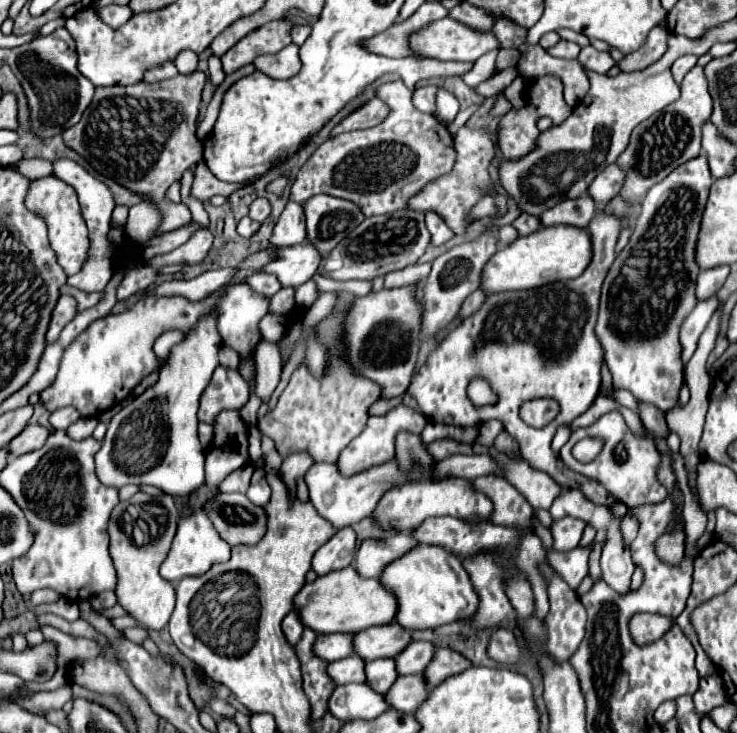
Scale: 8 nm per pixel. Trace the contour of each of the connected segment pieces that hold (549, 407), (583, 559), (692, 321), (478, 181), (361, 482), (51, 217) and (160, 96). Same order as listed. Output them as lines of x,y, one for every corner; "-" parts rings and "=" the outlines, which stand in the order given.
533,399
525,401
519,415
532,427
543,427
549,424
559,413
559,403
555,399
=
600,529
597,530
597,534
593,540
589,544
589,547
577,547
577,549
573,549
573,551
569,551
569,553
559,553
559,551
547,551
545,549
545,553
547,553
547,561
549,561
549,565
551,567
555,567
555,571
569,583
569,587
571,589
577,589
579,587
579,583
581,583
581,579
587,575
587,559
589,559
589,551
592,550
594,544
603,541
606,538
606,530
=
711,297
711,299
705,299
705,301
699,301
695,305
695,309
683,319
683,325
681,325
681,333
679,333
679,341
681,341
681,359
683,363
687,363
691,359
691,355
695,353
697,349
697,341
703,333
703,329
707,327
711,315
715,313
715,309
719,307
719,301
717,297
=
463,127
455,137
457,159
455,159
453,171
439,177
437,181
431,181
421,193
417,193
409,201
409,207
419,209
419,211
437,211
445,219
445,223
453,229
453,233
457,233
457,235
465,233
465,229
469,227
467,211
485,195
487,189
493,187
487,167
495,155
495,149
497,149
495,141
489,137
489,133
485,129
=
397,459
387,461
385,465
375,465
371,469
365,469
363,473
355,473
351,477
343,477
339,473
339,467
335,463
315,463
307,473
305,473
305,481
309,487
309,499
315,505
315,509
319,511
321,517
325,517
331,525
335,525
337,529
353,525
365,517
369,517
375,511
375,505
381,501
383,493
411,483
415,479
419,479
423,475
419,461
413,459
413,469
401,469
=
57,177
37,179
29,187
29,193
25,197
25,205
31,211
45,217
47,227
49,227
49,245
57,255
57,263
63,267
63,271
67,275
75,275
81,269
83,261
87,259
87,249
89,249
87,225
81,215
81,207
79,207
75,189
=
193,71
191,75
177,75
157,83
141,81
135,85
97,87
81,121
63,133
65,145
87,159
97,173
111,177
115,183
143,195
147,201
155,201
163,209
159,235
191,223
189,207
167,201
165,191
187,167
201,161
201,141
195,137
195,121
199,119
205,81
207,75
203,71

